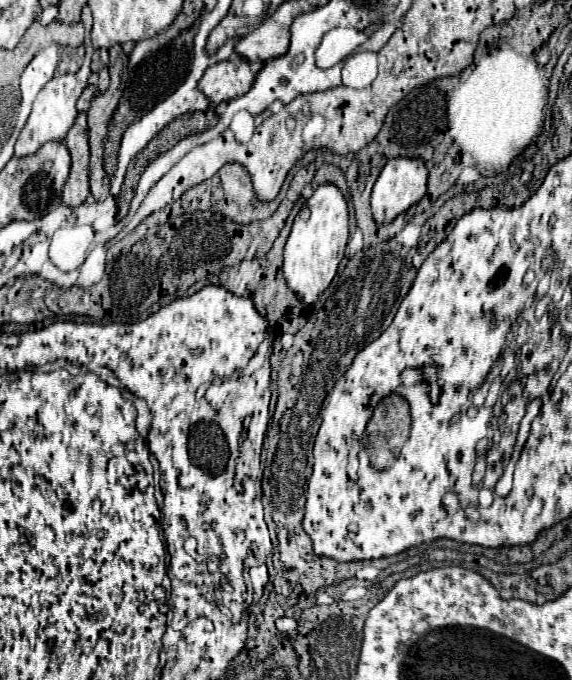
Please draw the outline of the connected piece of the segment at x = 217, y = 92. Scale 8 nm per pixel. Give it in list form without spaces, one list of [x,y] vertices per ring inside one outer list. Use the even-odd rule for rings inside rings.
[[[235,55],[233,59],[211,65],[199,81],[199,89],[211,103],[219,105],[223,101],[235,99],[237,95],[245,95],[245,91],[249,91],[253,85],[253,79],[255,73],[251,71],[249,61]]]

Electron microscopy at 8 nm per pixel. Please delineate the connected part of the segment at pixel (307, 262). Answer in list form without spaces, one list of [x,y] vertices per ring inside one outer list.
[[[319,185],[313,197],[297,213],[283,255],[283,277],[289,289],[307,305],[311,305],[331,283],[343,259],[349,237],[349,213],[343,193],[329,185]]]

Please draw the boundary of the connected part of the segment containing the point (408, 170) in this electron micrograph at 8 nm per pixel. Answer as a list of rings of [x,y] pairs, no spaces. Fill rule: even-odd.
[[[403,157],[389,159],[371,191],[371,211],[375,223],[379,225],[391,223],[397,215],[407,211],[411,205],[419,203],[425,191],[427,191],[427,167],[421,159],[403,159]]]

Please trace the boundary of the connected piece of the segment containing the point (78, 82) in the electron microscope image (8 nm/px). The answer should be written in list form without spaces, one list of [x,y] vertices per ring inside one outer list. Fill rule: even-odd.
[[[85,7],[83,13],[81,13],[81,21],[85,25],[85,47],[87,47],[87,53],[85,53],[85,63],[83,67],[75,73],[75,75],[55,75],[45,87],[43,91],[39,93],[39,97],[35,99],[33,103],[33,111],[29,115],[29,121],[27,125],[23,127],[19,139],[17,139],[17,145],[15,145],[15,155],[17,157],[25,157],[25,155],[33,155],[43,143],[47,141],[63,141],[67,131],[73,127],[75,123],[75,117],[77,117],[77,99],[81,95],[81,91],[87,87],[87,77],[91,75],[91,69],[89,69],[89,63],[91,63],[91,55],[93,55],[93,47],[91,47],[91,41],[89,41],[89,31],[91,31],[91,23],[93,23],[93,17],[91,17],[91,9]]]

